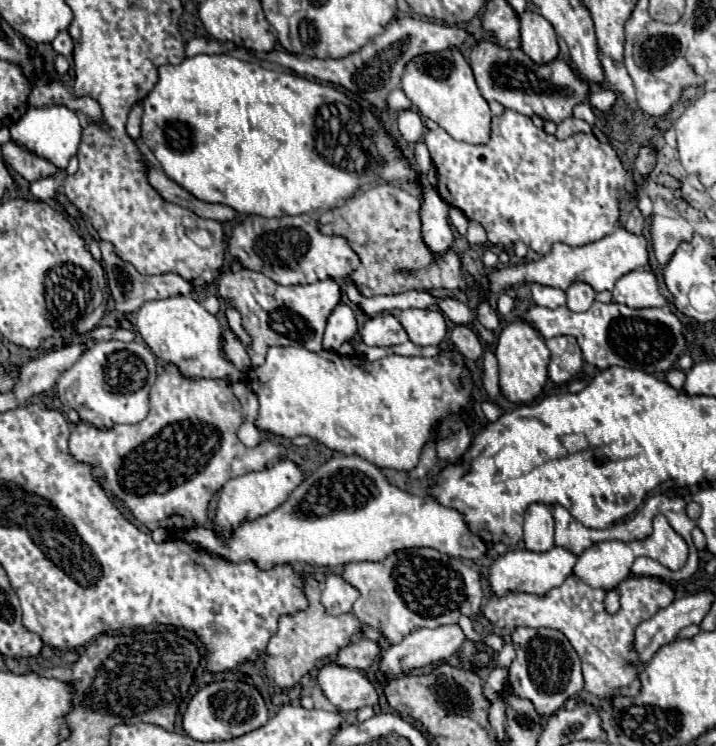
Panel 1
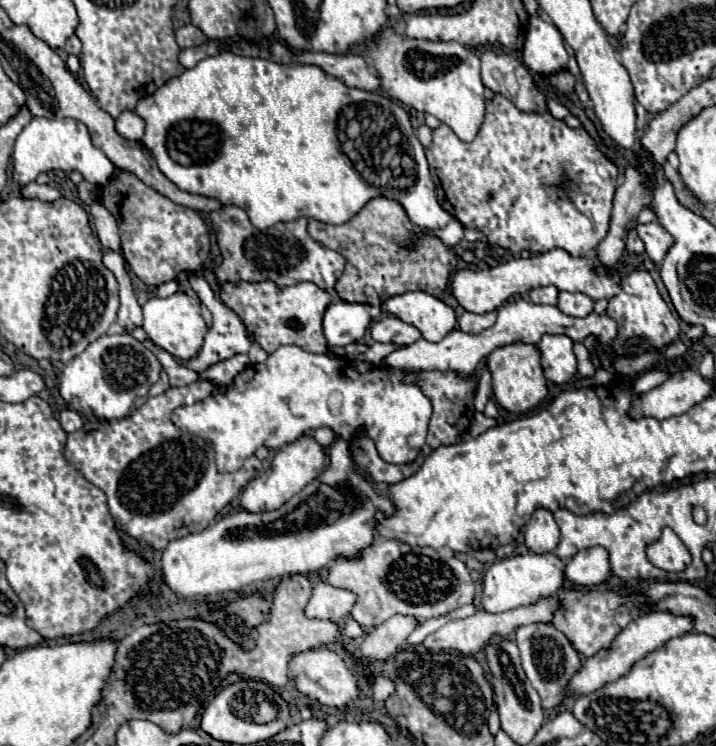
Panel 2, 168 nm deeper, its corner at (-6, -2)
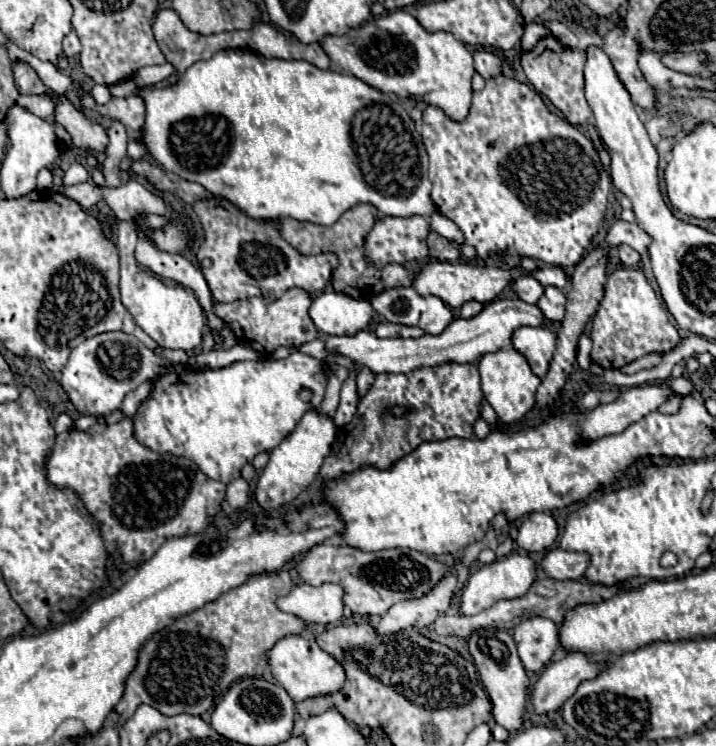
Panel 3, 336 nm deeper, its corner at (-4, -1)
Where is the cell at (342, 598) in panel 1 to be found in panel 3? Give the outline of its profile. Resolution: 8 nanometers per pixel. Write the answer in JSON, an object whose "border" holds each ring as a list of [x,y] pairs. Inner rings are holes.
{"border":[[[301,583],[287,595],[277,599],[277,607],[285,613],[293,613],[305,623],[337,625],[343,617],[343,591],[335,583],[323,583],[319,587]]]}

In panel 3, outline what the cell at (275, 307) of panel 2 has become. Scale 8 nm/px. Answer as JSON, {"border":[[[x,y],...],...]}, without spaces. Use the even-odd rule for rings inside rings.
{"border":[[[289,289],[281,299],[275,303],[265,303],[261,297],[241,299],[233,303],[217,303],[215,313],[225,321],[225,325],[235,335],[237,343],[249,345],[251,349],[259,351],[261,355],[271,355],[279,347],[287,345],[303,345],[307,341],[317,339],[319,331],[309,319],[309,295],[301,289]]]}

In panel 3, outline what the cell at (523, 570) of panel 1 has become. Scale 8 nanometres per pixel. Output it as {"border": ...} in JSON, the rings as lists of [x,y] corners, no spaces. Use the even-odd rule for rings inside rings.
{"border":[[[513,553],[509,557],[503,557],[489,565],[483,565],[475,573],[471,573],[467,583],[463,585],[461,599],[459,599],[461,601],[459,611],[461,611],[461,615],[477,615],[483,609],[489,609],[497,599],[521,597],[521,595],[525,595],[525,591],[529,591],[533,579],[535,579],[535,563],[527,555]]]}

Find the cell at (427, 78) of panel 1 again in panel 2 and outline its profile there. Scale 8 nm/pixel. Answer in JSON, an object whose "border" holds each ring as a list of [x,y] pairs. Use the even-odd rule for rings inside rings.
{"border":[[[387,28],[377,36],[377,48],[367,50],[381,76],[389,96],[415,108],[417,112],[433,114],[447,124],[463,142],[471,142],[485,120],[485,86],[481,82],[479,58],[457,42],[403,40],[401,34]]]}

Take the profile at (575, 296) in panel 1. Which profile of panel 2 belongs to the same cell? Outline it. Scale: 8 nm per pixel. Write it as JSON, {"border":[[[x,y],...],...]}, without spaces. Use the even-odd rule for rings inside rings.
{"border":[[[561,292],[557,308],[567,316],[585,316],[593,310],[593,300],[581,292]]]}

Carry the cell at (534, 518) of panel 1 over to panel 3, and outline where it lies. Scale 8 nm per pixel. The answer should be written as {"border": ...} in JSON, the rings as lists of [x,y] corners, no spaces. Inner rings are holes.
{"border":[[[535,511],[529,513],[517,535],[517,545],[525,551],[547,551],[557,539],[557,523],[551,513]]]}

